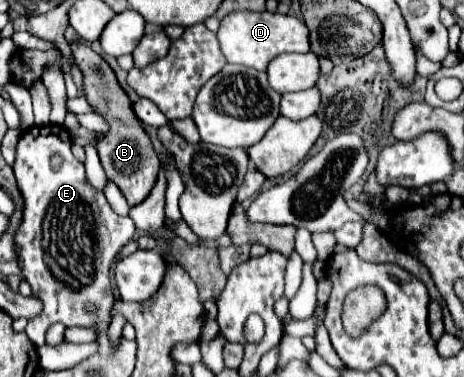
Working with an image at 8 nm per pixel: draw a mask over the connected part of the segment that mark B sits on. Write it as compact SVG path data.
M72 42L70 46L72 46L72 54L76 58L76 64L84 72L84 96L86 96L86 100L110 124L110 132L108 134L100 134L98 144L96 144L96 150L98 150L100 160L102 160L102 168L104 168L108 180L114 182L120 188L120 192L124 194L128 204L136 206L142 200L146 200L148 192L156 184L156 176L160 172L160 158L152 150L148 134L144 132L144 128L140 126L138 118L134 116L128 96L118 86L116 76L114 76L112 68L104 62L104 58L98 56L96 52L92 52L82 42Z

